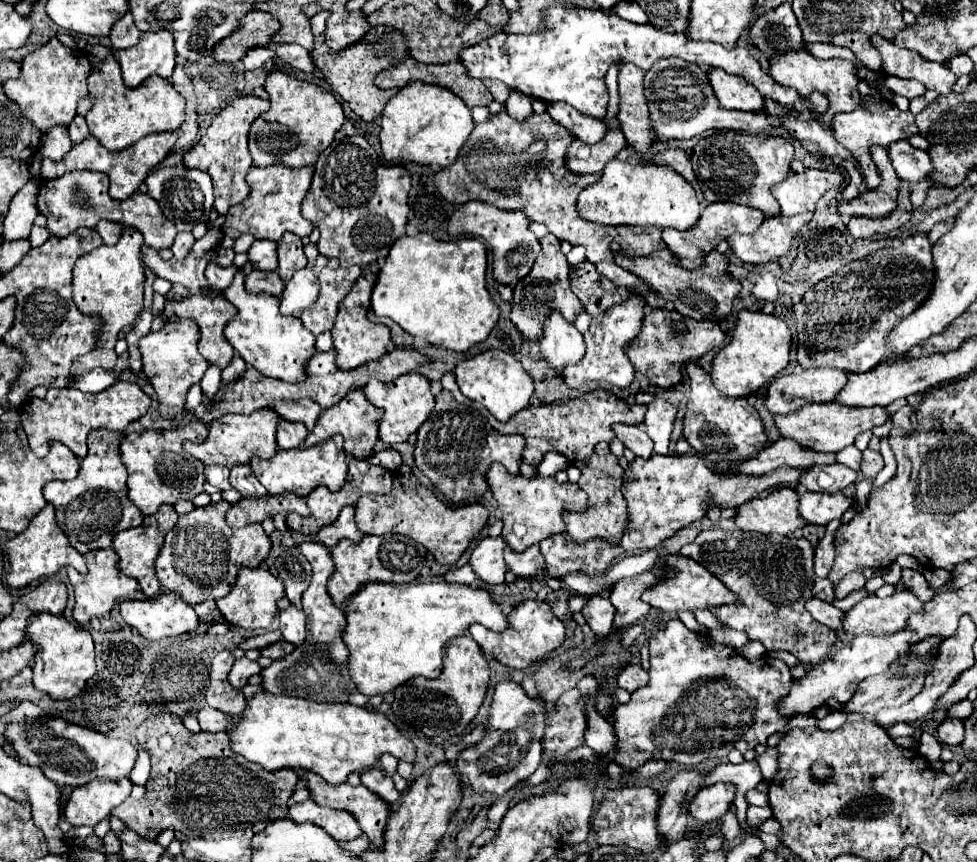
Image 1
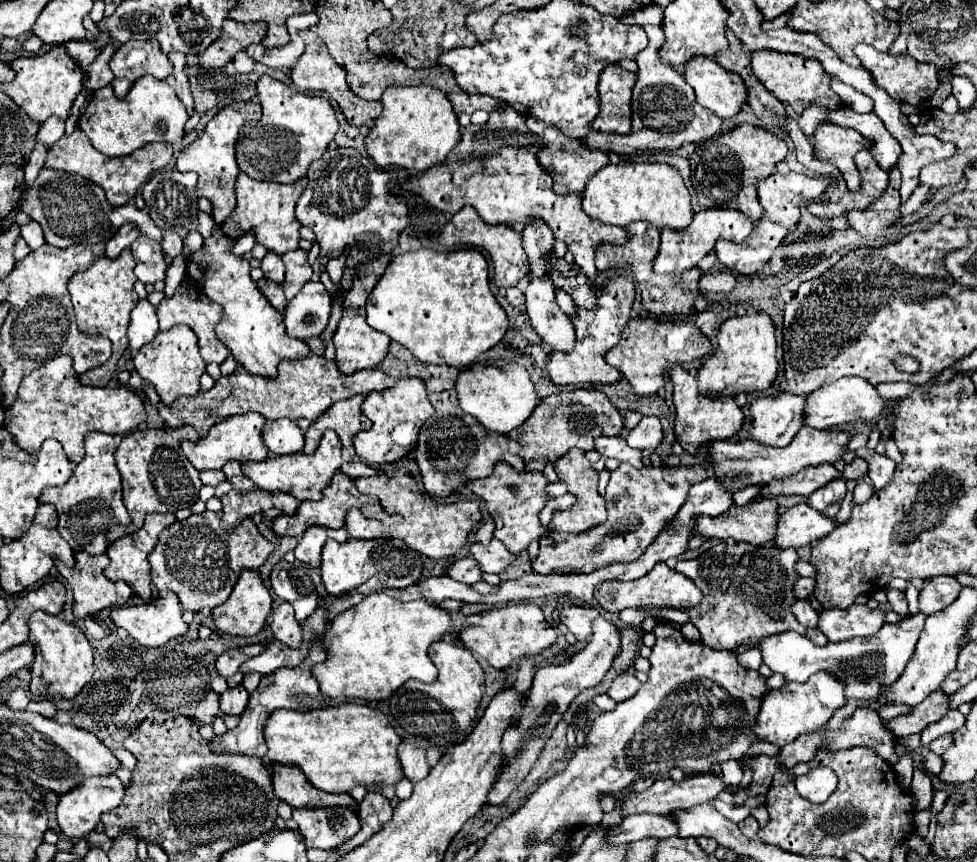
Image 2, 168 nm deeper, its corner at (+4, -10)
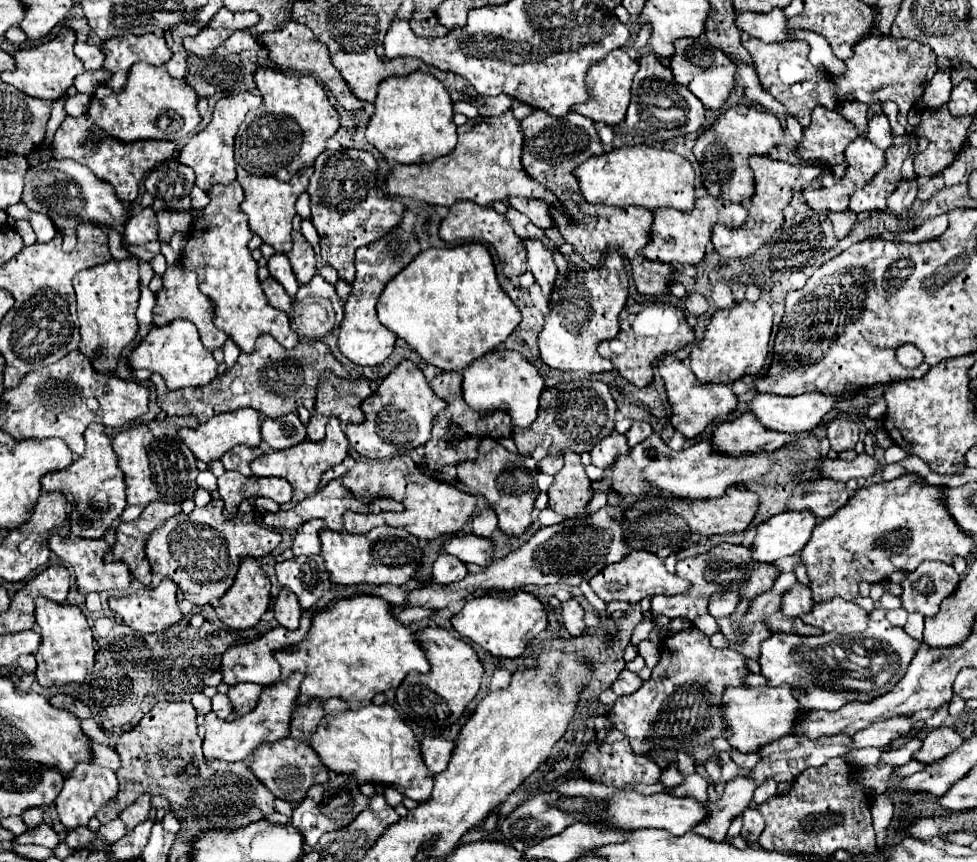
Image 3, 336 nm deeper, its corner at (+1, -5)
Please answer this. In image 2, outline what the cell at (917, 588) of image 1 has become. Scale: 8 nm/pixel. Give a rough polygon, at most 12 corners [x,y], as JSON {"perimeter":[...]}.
{"perimeter":[[890,589],[890,607],[908,615],[908,601],[902,591]]}

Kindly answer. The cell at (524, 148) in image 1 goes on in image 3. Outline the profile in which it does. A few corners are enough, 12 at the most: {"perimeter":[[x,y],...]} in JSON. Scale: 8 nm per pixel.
{"perimeter":[[507,110],[457,128],[455,150],[391,168],[383,192],[427,204],[541,198]]}

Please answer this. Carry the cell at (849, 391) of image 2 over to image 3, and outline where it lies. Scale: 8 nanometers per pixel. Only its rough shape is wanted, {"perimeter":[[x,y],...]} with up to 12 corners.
{"perimeter":[[757,394],[751,412],[767,430],[815,430],[843,396]]}

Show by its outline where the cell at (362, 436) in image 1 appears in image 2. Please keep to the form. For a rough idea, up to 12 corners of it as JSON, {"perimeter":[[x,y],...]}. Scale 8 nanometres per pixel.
{"perimeter":[[364,395],[342,399],[306,431],[304,453],[314,453],[332,429],[344,447],[372,421],[360,411]]}

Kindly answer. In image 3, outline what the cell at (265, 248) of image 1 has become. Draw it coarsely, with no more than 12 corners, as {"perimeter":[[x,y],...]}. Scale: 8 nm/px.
{"perimeter":[[273,254],[267,268],[271,276],[295,298],[297,282],[289,258]]}

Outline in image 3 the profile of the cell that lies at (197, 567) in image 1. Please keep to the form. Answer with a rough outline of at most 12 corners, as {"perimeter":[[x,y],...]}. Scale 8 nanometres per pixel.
{"perimeter":[[249,500],[179,512],[145,544],[151,570],[199,606],[231,588],[241,558],[279,532]]}

